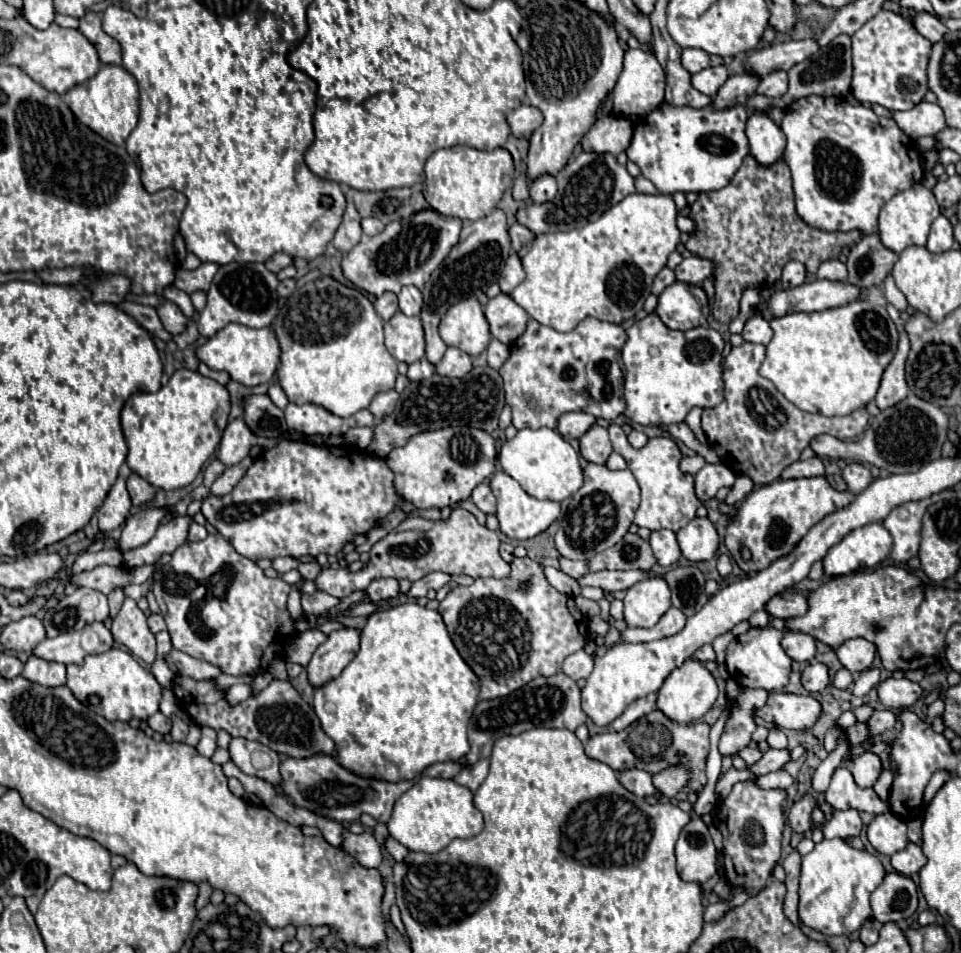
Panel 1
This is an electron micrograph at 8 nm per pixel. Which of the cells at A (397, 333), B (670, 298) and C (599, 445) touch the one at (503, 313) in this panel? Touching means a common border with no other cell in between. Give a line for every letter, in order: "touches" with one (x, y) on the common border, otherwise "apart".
A: apart
B: apart
C: apart

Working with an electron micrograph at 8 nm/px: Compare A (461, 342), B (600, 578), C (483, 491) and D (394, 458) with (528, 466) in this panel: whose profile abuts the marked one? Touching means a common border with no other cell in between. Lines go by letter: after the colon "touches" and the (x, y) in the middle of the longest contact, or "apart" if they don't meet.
A: apart
B: apart
C: apart
D: touches (496, 458)

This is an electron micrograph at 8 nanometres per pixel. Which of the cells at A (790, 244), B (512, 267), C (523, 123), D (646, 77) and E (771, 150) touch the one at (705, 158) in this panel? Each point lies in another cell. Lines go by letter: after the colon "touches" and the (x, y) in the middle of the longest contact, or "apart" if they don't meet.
A: touches (730, 181)
B: apart
C: apart
D: touches (648, 113)
E: touches (745, 133)

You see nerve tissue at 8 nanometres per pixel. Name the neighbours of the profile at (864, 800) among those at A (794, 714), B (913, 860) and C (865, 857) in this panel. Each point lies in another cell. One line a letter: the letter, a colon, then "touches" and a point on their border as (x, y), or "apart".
A: apart
B: apart
C: apart

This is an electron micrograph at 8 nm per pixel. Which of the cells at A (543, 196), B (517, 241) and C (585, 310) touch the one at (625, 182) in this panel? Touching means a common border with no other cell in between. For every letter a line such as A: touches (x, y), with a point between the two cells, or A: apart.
A: touches (552, 199)
B: touches (526, 227)
C: touches (589, 222)

